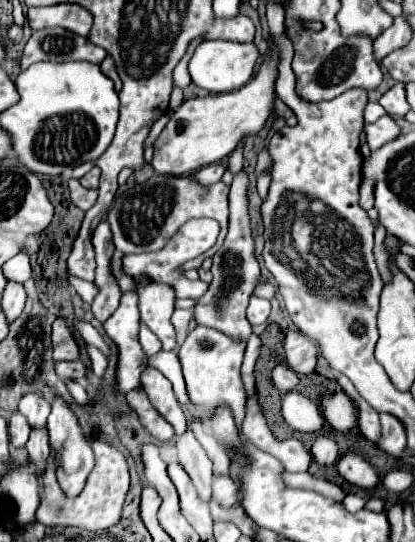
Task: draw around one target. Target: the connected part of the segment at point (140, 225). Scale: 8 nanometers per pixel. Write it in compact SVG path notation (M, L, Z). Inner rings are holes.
M153 175L145 183L137 183L115 197L111 211L107 213L107 223L111 225L113 245L125 253L143 253L143 251L157 251L165 247L165 239L173 237L175 231L193 217L211 217L217 219L221 225L221 233L217 243L209 249L211 255L223 245L227 235L227 193L229 187L225 183L215 185L197 185L191 177L171 177L171 175Z

